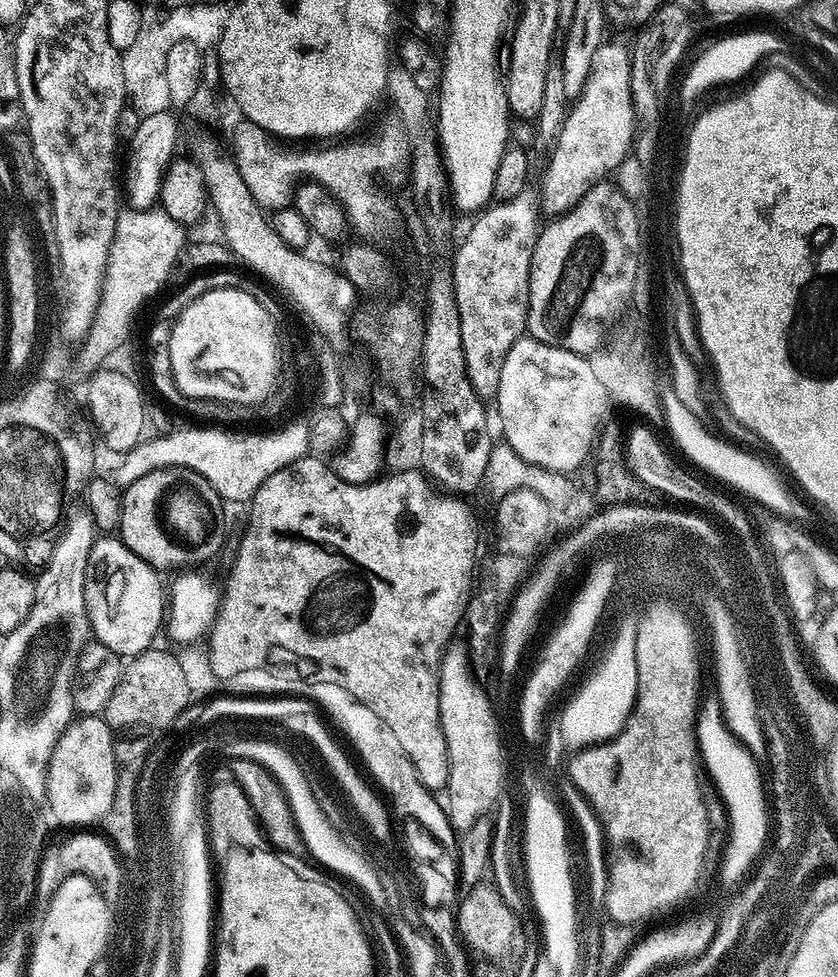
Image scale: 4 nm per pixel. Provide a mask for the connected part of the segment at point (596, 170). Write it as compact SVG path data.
M605 42L594 54L592 73L575 99L576 105L573 103L567 109L564 124L554 140L556 149L540 180L538 208L545 217L555 218L570 211L595 184L607 177L604 176L607 172L615 173L627 159L631 64L629 49L620 44Z

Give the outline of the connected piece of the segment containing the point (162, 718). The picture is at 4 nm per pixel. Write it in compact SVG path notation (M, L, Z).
M160 646L139 652L123 665L118 686L114 686L102 713L105 722L114 730L132 730L147 724L157 726L179 721L185 710L185 681L189 677L183 666Z

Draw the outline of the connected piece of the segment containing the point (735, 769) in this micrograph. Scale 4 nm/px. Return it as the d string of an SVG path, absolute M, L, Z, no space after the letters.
M705 699L696 713L696 746L703 771L712 775L712 780L724 799L724 808L728 811L728 845L724 848L724 857L718 863L718 870L724 873L724 880L740 881L743 880L741 872L763 839L764 810L754 761L748 760L740 744L736 744L736 740L732 740L732 736L724 732L724 724L720 724L720 715L724 713L721 701L713 699Z

